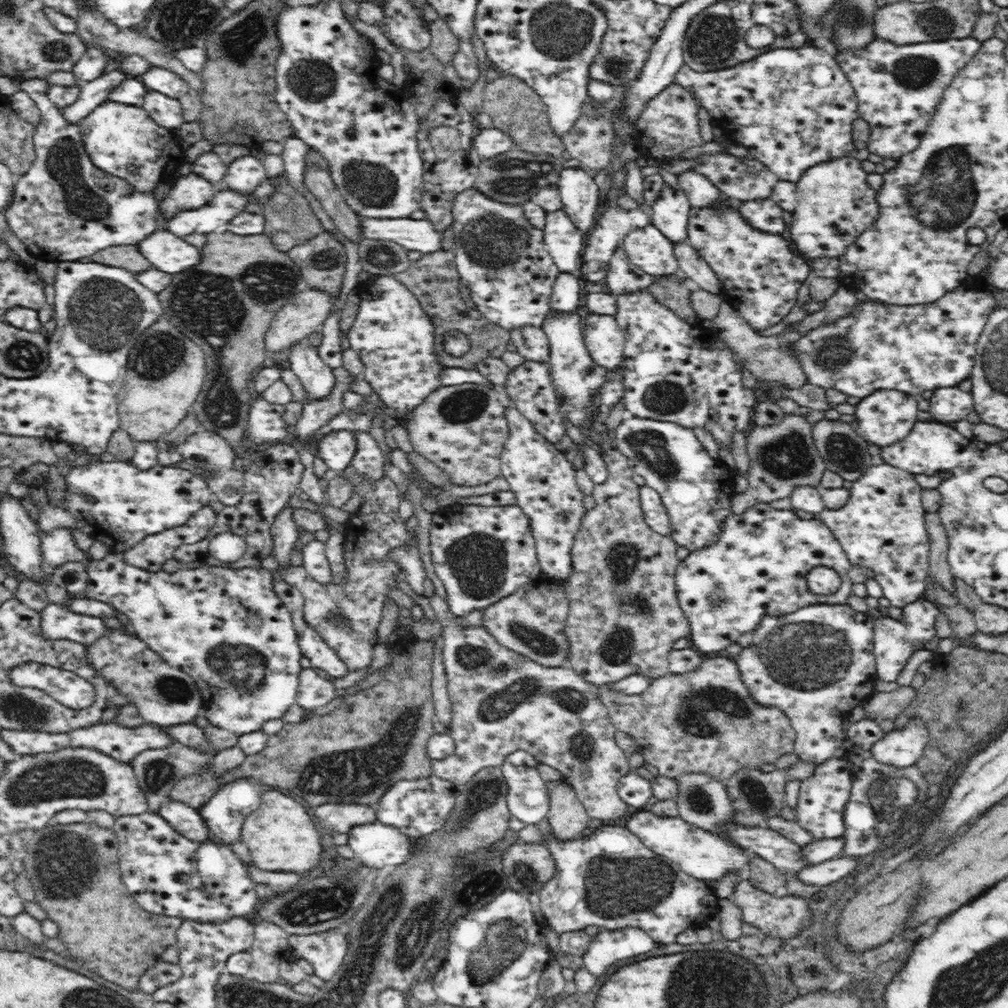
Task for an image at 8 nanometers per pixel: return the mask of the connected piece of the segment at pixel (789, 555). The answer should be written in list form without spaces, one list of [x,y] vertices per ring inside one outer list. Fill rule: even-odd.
[[[755,504],[742,514],[734,514],[732,512],[723,523],[719,537],[713,544],[709,547],[702,547],[701,549],[691,551],[691,553],[678,564],[675,574],[675,585],[679,605],[686,615],[689,627],[692,628],[694,646],[696,646],[698,650],[702,650],[702,652],[718,652],[718,650],[724,652],[724,648],[728,647],[728,644],[736,642],[742,632],[750,632],[752,628],[756,628],[758,622],[762,622],[762,618],[766,616],[781,617],[812,604],[846,605],[848,596],[852,596],[852,589],[850,588],[852,582],[848,577],[848,570],[850,570],[851,565],[846,551],[842,548],[841,541],[834,536],[832,530],[830,530],[820,518],[815,516],[811,519],[802,519],[796,516],[795,512],[790,512],[790,510],[774,510],[774,508],[770,508],[768,504]],[[817,566],[830,568],[840,575],[840,588],[838,588],[836,592],[832,592],[832,594],[814,594],[814,592],[810,590],[810,587],[807,585],[806,575]]]

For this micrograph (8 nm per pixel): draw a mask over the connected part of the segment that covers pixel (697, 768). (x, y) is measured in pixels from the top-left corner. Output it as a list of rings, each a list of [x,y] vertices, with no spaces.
[[[708,656],[703,664],[685,674],[666,674],[654,679],[642,694],[625,695],[613,684],[599,688],[599,697],[608,710],[613,725],[637,741],[645,762],[656,766],[659,775],[677,780],[686,773],[705,773],[726,784],[744,768],[758,769],[763,762],[775,762],[786,752],[793,752],[797,734],[789,718],[777,707],[761,706],[753,700],[741,680],[741,672],[724,656]]]

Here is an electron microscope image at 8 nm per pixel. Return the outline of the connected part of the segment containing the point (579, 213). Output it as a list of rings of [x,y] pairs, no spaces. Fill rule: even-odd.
[[[564,168],[560,174],[557,188],[563,209],[579,233],[588,236],[596,224],[596,214],[600,206],[597,184],[592,174],[580,168]]]

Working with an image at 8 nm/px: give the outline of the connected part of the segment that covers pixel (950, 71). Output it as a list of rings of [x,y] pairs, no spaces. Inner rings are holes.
[[[973,36],[902,46],[876,38],[862,49],[836,51],[834,58],[852,83],[858,116],[870,125],[869,152],[883,159],[900,159],[916,150],[945,90],[982,45]]]

